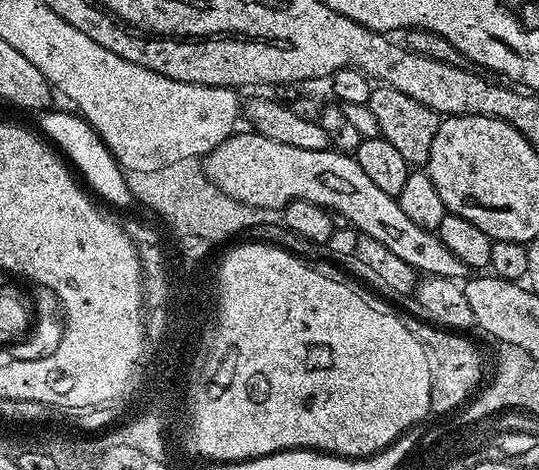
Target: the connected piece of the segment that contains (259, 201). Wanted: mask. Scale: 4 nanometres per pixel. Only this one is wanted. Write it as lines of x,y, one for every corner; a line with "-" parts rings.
251,129
242,131
233,133
202,159
204,175
222,189
222,193
251,207
269,209
283,209
295,199
314,201
314,205
342,213
351,226
362,233
370,233
374,241
382,241
390,253
402,257
402,261
421,276
437,275
460,281
469,274
468,266
442,245
439,234
414,225
414,221
402,213
399,198
378,189
378,185
362,173
362,165
358,165
351,154
335,149
297,149
294,145
282,145
282,141
270,141
270,137
257,135

